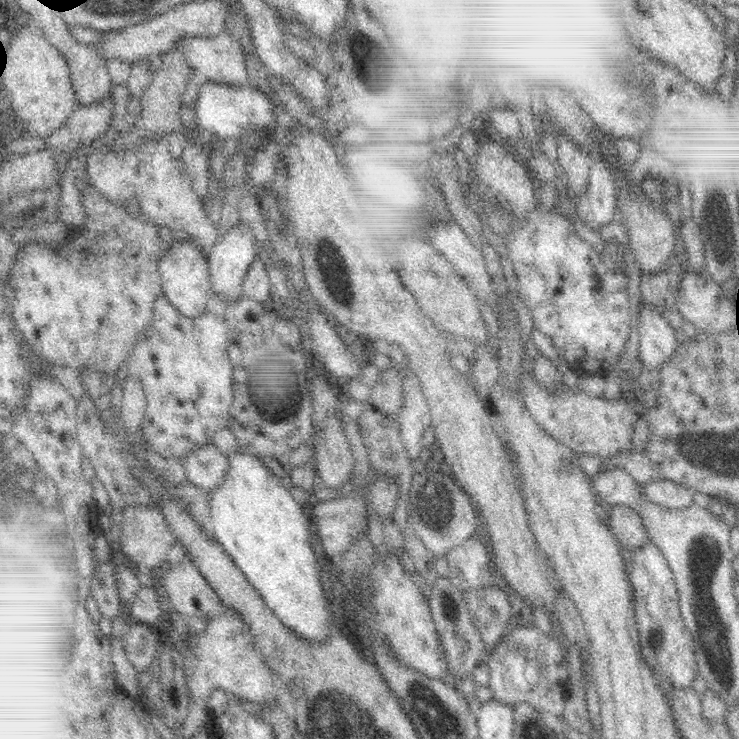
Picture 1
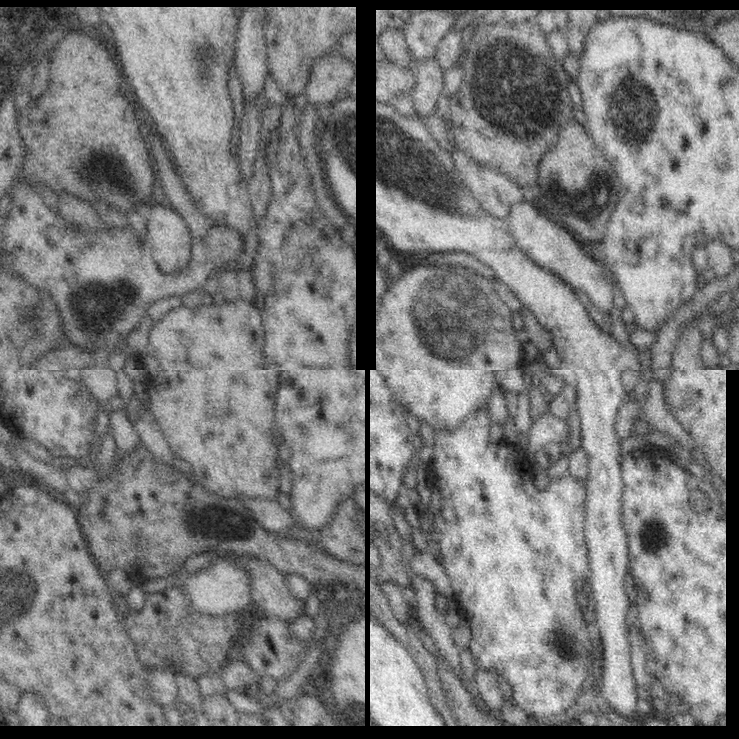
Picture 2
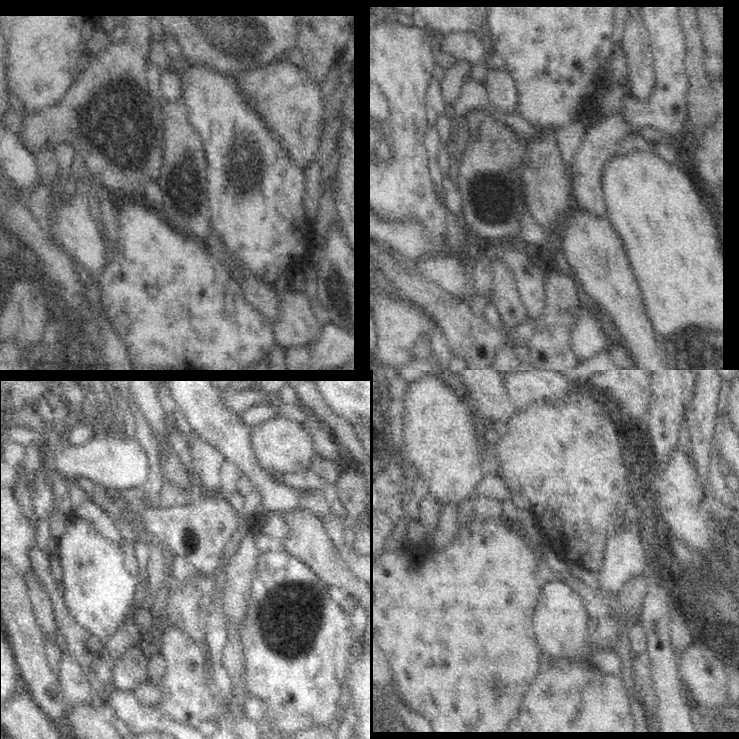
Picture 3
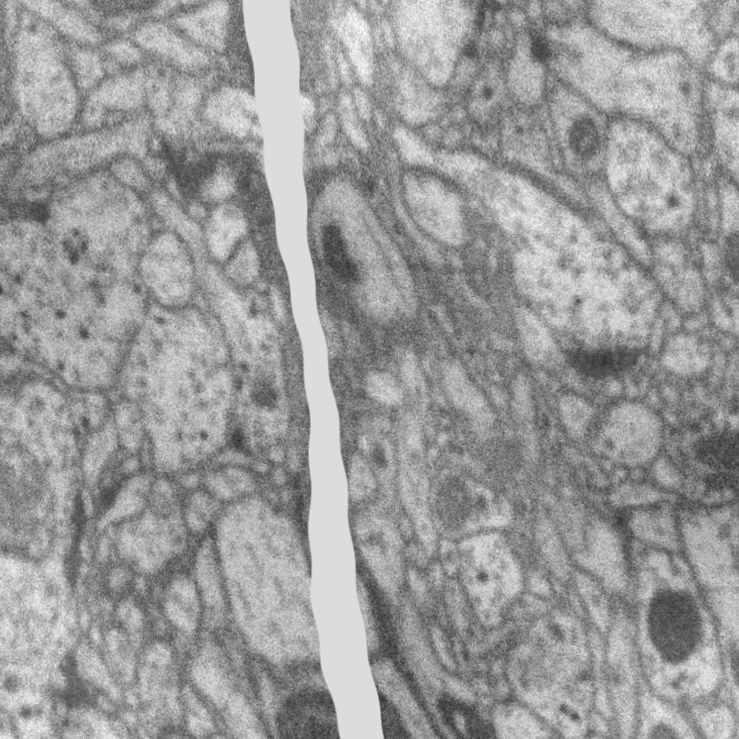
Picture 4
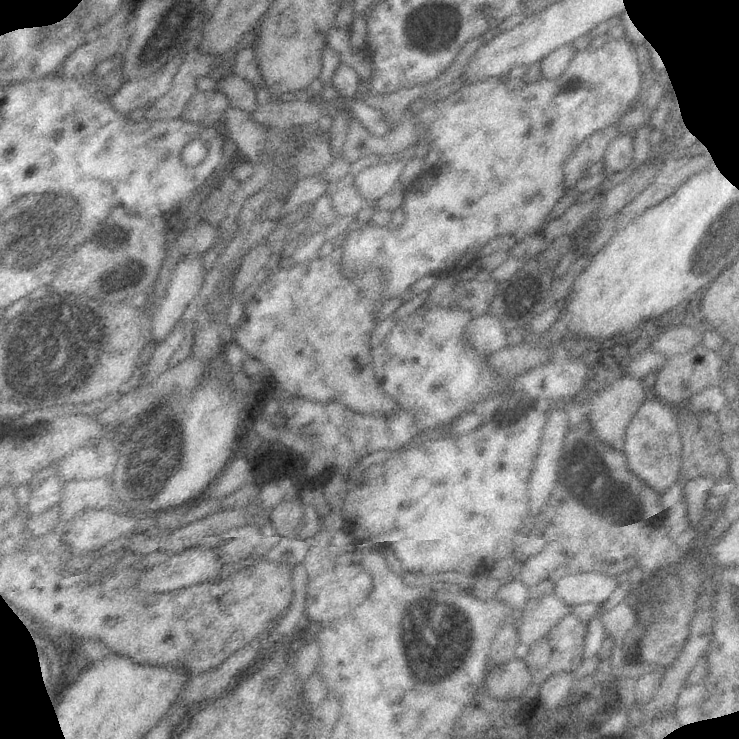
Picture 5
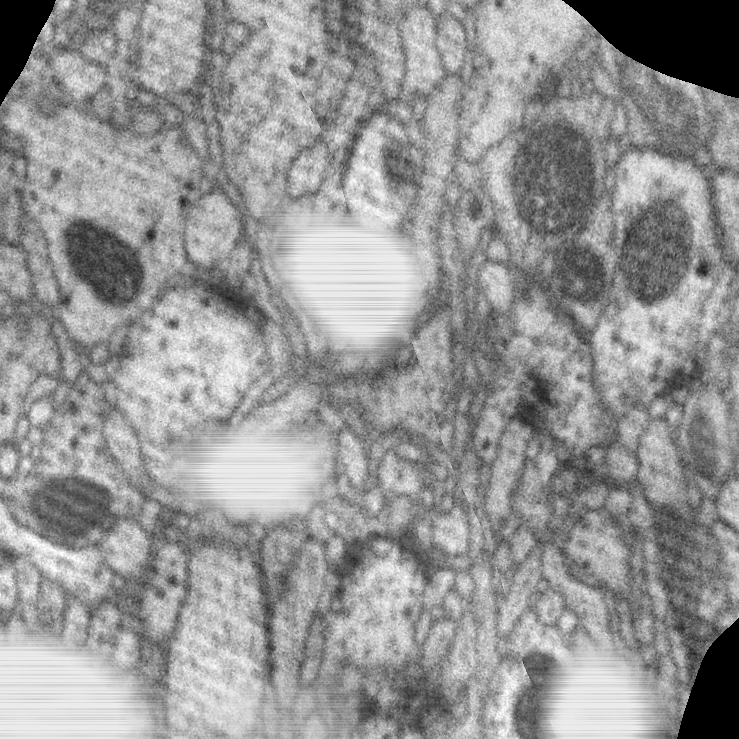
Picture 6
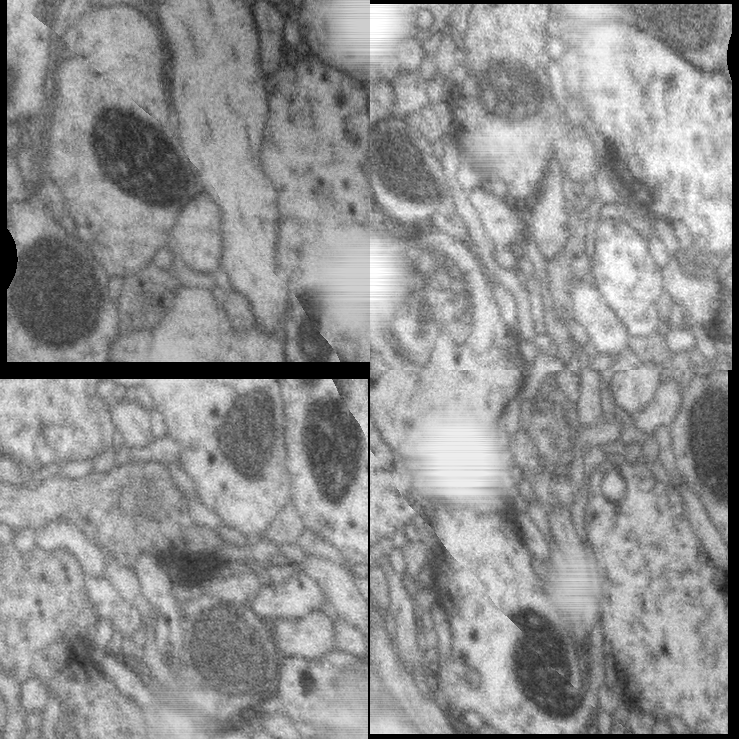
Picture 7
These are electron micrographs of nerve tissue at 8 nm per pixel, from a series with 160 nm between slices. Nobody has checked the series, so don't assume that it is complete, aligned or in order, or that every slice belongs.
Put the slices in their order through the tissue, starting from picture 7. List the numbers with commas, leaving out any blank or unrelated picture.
7, 2, 5, 6, 3, 4, 1

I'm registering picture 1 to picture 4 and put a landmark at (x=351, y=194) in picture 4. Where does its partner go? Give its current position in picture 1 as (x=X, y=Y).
(x=340, y=196)

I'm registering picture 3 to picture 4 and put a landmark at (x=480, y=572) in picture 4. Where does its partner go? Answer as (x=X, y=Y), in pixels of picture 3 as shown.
(x=99, y=585)

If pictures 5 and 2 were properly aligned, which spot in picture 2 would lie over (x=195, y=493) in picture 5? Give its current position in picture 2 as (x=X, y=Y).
(x=308, y=172)

